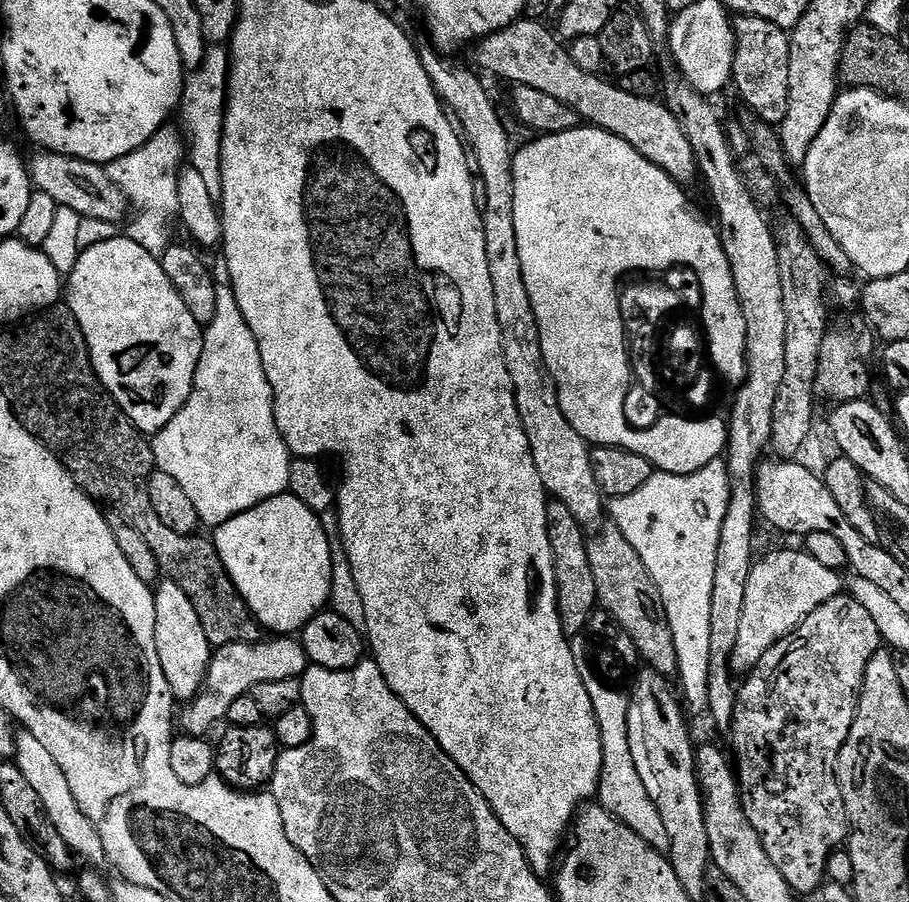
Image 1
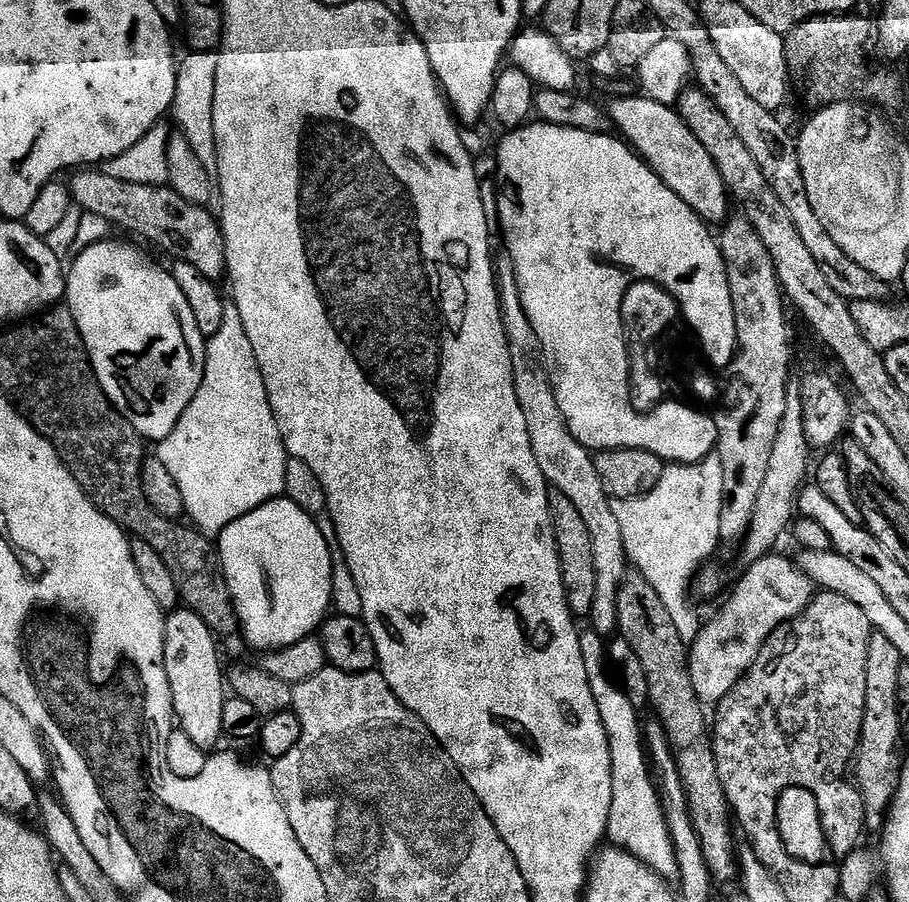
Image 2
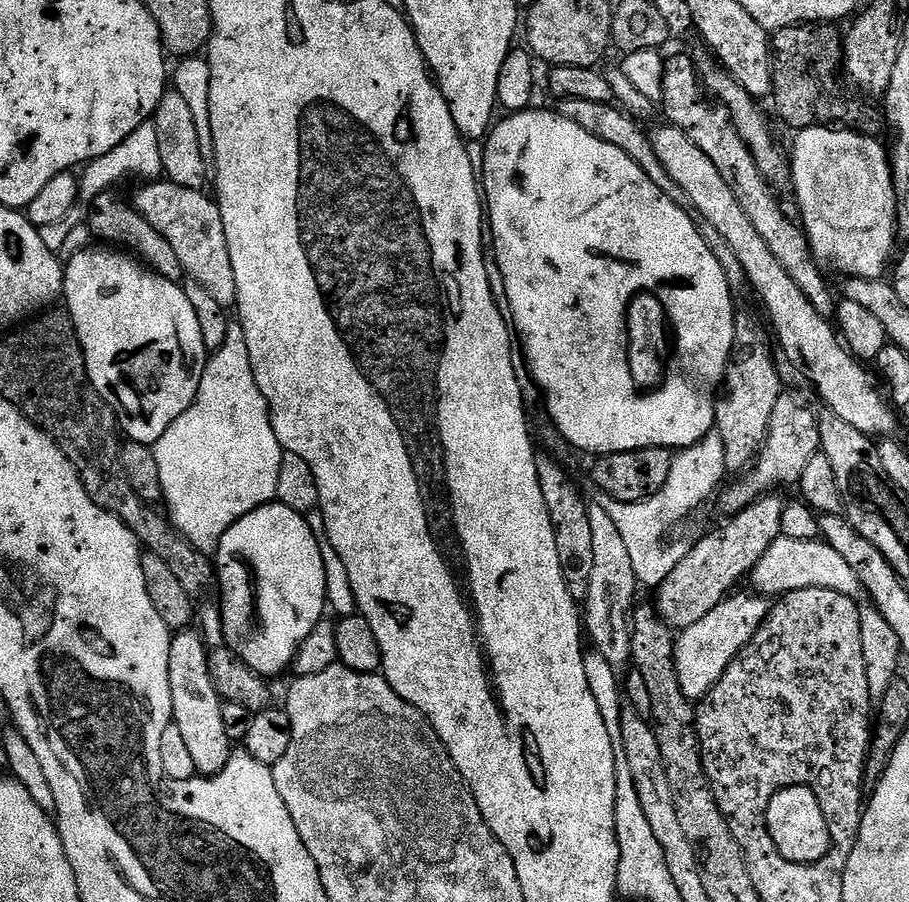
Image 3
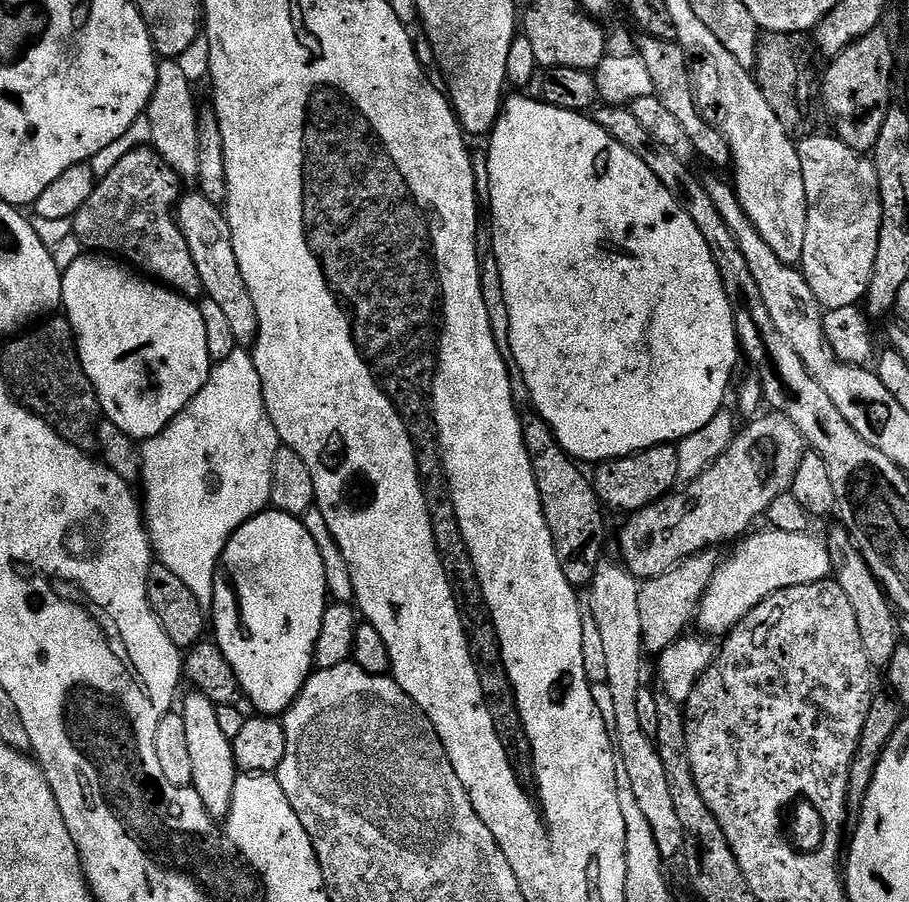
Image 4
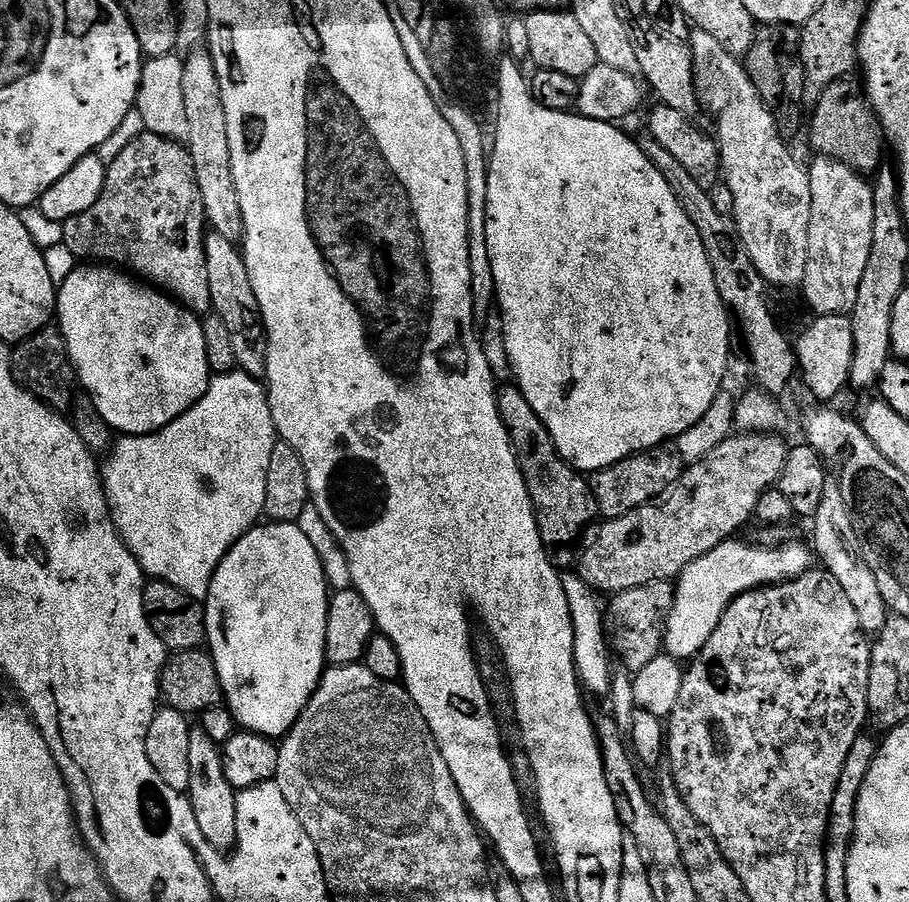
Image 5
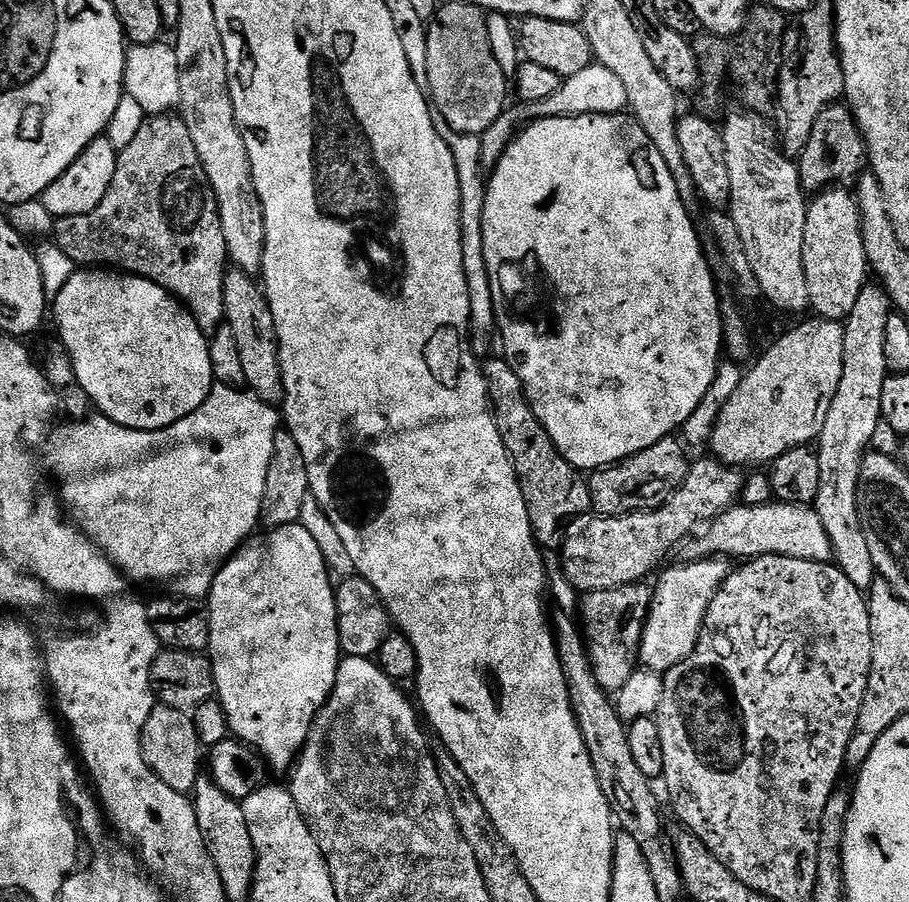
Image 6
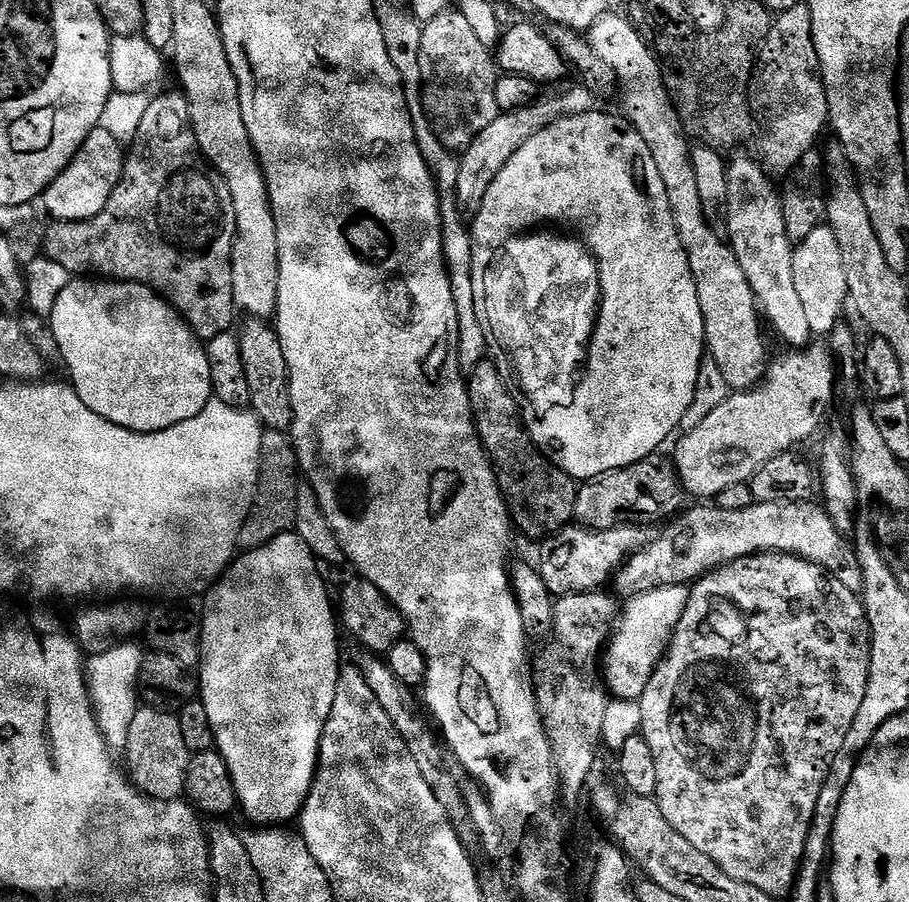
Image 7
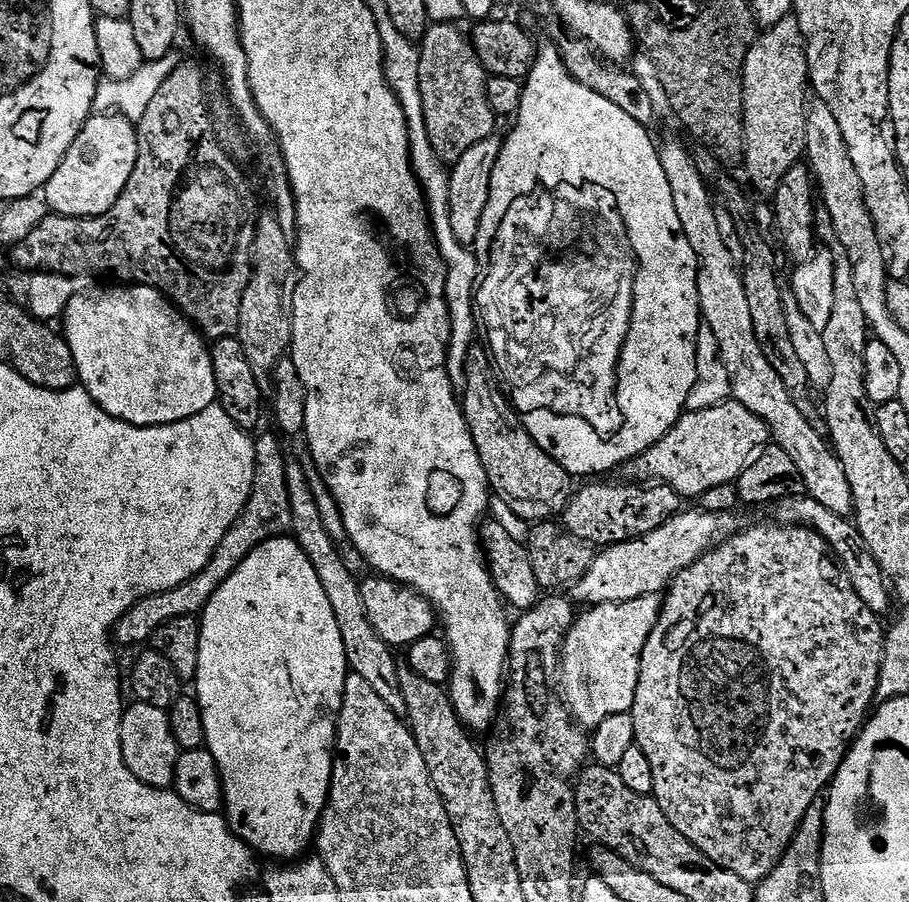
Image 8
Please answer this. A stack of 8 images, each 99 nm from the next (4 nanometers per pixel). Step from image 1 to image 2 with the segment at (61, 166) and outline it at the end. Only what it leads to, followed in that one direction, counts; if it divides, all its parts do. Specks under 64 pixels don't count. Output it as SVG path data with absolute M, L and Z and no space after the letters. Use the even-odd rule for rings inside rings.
M80 170L75 173L72 181L67 181L67 188L72 193L72 202L81 212L99 214L106 218L110 226L116 224L165 248L172 258L182 262L190 262L190 266L202 270L206 278L220 282L225 279L228 271L224 230L219 219L208 213L207 207L191 204L179 197L169 186L154 184L135 184L122 182L122 178L110 178L102 170Z

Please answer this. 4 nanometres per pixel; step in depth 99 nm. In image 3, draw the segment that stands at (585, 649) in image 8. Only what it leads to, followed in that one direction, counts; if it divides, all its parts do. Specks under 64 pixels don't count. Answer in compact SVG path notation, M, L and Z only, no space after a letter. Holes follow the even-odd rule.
M780 535L770 546L770 550L760 559L758 566L750 573L751 580L756 587L753 589L768 598L773 598L772 596L780 598L787 593L807 588L834 590L838 594L853 598L859 597L862 592L858 574L850 570L846 558L842 558L838 550L825 544L823 539L798 542L798 538L786 538Z

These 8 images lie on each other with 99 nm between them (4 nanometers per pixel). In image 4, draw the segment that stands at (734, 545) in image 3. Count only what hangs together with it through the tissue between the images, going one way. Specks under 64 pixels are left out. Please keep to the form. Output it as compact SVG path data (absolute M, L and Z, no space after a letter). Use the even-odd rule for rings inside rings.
M712 550L700 552L697 556L692 556L671 568L666 574L655 576L653 580L645 580L639 585L638 615L645 653L664 652L689 631L688 623L691 620L693 623L697 619L700 600L704 597L704 591L711 586L716 573L718 567L716 554Z

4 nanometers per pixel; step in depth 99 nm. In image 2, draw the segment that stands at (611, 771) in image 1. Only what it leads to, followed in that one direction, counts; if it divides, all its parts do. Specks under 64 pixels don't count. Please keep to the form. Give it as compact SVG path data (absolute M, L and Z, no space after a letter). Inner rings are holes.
M584 630L580 632L580 649L582 650L582 658L586 662L586 678L590 682L590 690L594 694L594 702L598 702L598 714L602 714L602 726L606 726L606 738L610 742L610 770L612 771L612 797L610 798L610 818L608 819L608 835L607 839L611 841L617 848L623 848L624 851L628 852L634 858L638 858L644 865L650 870L654 870L665 878L676 878L678 877L678 858L676 857L676 851L674 850L674 842L670 838L670 830L666 826L666 818L664 817L664 811L660 805L660 793L656 787L654 777L650 771L650 762L646 757L646 745L642 735L642 720L639 720L638 710L634 706L630 706L630 698L626 698L624 689L617 686L615 683L612 684L608 681L608 676L604 673L604 664L606 668L606 640L605 637L600 636L599 633L593 630Z

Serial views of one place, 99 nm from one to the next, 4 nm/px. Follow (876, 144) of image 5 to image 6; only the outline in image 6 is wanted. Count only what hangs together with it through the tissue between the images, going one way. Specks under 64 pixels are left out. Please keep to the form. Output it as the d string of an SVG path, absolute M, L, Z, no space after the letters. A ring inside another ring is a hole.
M837 102L825 108L818 122L814 122L814 130L810 130L810 142L806 142L806 146L800 151L798 167L800 186L808 194L819 194L833 186L843 185L840 184L843 180L852 180L860 171L865 171L864 142L851 111L843 103Z

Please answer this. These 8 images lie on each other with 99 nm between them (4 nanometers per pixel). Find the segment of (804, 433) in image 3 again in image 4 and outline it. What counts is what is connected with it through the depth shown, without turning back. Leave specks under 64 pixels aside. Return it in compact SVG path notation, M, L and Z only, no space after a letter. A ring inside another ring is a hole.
M773 411L764 415L745 423L748 425L731 437L728 449L707 465L701 476L687 481L684 489L673 491L625 519L628 521L620 532L618 556L638 581L666 574L705 549L715 549L715 544L739 541L753 527L751 524L767 513L778 494L792 491L798 462L802 462L806 451L804 435L790 418Z

